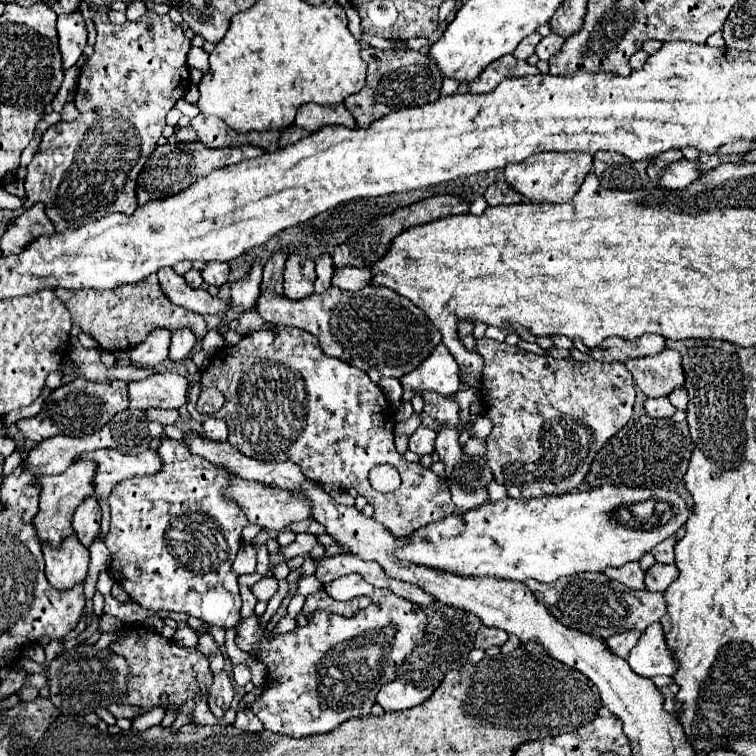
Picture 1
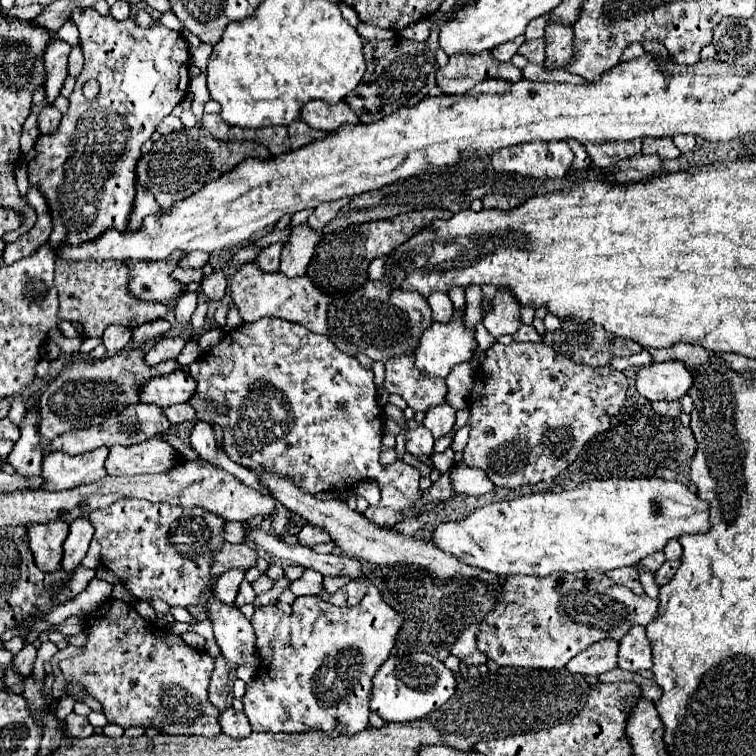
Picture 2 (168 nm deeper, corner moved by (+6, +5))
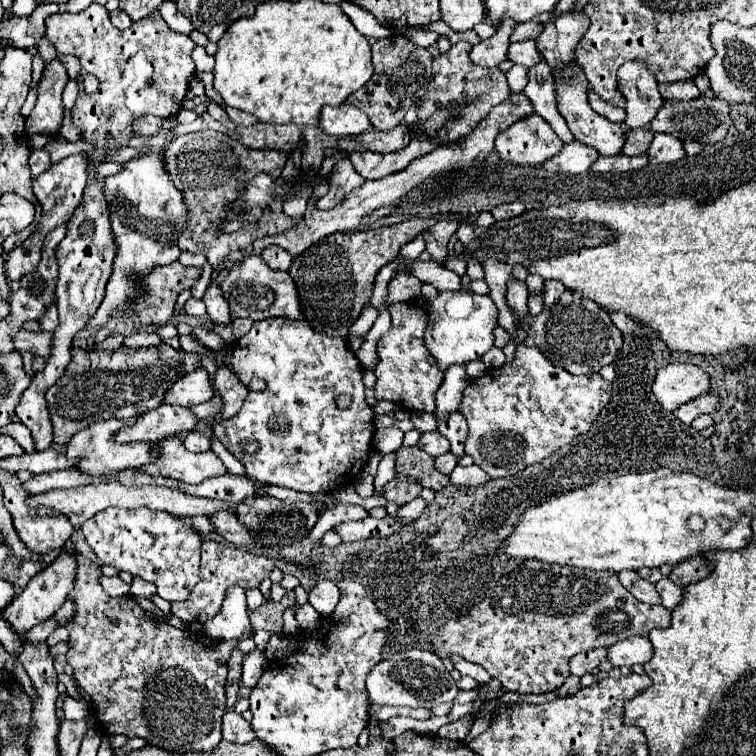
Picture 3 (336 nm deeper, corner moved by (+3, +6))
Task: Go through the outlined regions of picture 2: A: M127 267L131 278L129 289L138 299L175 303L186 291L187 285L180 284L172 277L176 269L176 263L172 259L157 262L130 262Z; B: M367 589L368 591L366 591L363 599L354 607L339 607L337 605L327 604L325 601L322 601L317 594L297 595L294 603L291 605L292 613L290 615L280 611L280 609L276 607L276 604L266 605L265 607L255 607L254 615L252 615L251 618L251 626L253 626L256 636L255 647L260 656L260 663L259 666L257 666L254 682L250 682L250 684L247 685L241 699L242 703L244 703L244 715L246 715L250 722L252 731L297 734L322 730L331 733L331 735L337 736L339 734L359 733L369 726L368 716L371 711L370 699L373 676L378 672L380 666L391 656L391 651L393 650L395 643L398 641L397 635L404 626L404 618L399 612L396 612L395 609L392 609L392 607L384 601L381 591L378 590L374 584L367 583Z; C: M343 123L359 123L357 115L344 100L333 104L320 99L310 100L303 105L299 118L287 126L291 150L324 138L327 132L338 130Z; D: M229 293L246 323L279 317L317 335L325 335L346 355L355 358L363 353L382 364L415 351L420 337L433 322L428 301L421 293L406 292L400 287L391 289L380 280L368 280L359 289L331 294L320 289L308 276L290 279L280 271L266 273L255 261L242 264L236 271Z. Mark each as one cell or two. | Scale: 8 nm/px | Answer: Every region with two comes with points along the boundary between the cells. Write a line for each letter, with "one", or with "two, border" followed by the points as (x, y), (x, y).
A: one
B: one
C: two, border (299, 118), (313, 128), (326, 132)
D: one

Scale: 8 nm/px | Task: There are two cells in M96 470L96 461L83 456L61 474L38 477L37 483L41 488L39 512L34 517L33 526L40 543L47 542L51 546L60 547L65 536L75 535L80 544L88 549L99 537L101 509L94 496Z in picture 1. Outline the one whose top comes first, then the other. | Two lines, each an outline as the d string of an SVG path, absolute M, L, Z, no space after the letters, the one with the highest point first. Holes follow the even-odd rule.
M86 456L77 459L65 472L57 475L39 476L40 485L39 512L33 520L40 543L47 542L51 546L60 547L65 536L75 535L72 527L72 517L79 504L94 496L94 478L97 470L96 461Z
M93 496L79 504L72 517L72 527L76 539L84 548L90 548L90 545L99 537L101 526L101 509L97 497Z

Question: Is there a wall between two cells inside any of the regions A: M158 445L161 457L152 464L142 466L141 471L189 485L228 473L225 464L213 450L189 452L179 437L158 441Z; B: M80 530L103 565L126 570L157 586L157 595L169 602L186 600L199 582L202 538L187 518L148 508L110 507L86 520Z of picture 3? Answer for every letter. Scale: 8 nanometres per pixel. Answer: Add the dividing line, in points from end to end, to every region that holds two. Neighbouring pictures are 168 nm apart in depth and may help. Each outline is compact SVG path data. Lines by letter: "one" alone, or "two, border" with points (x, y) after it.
A: one
B: one

